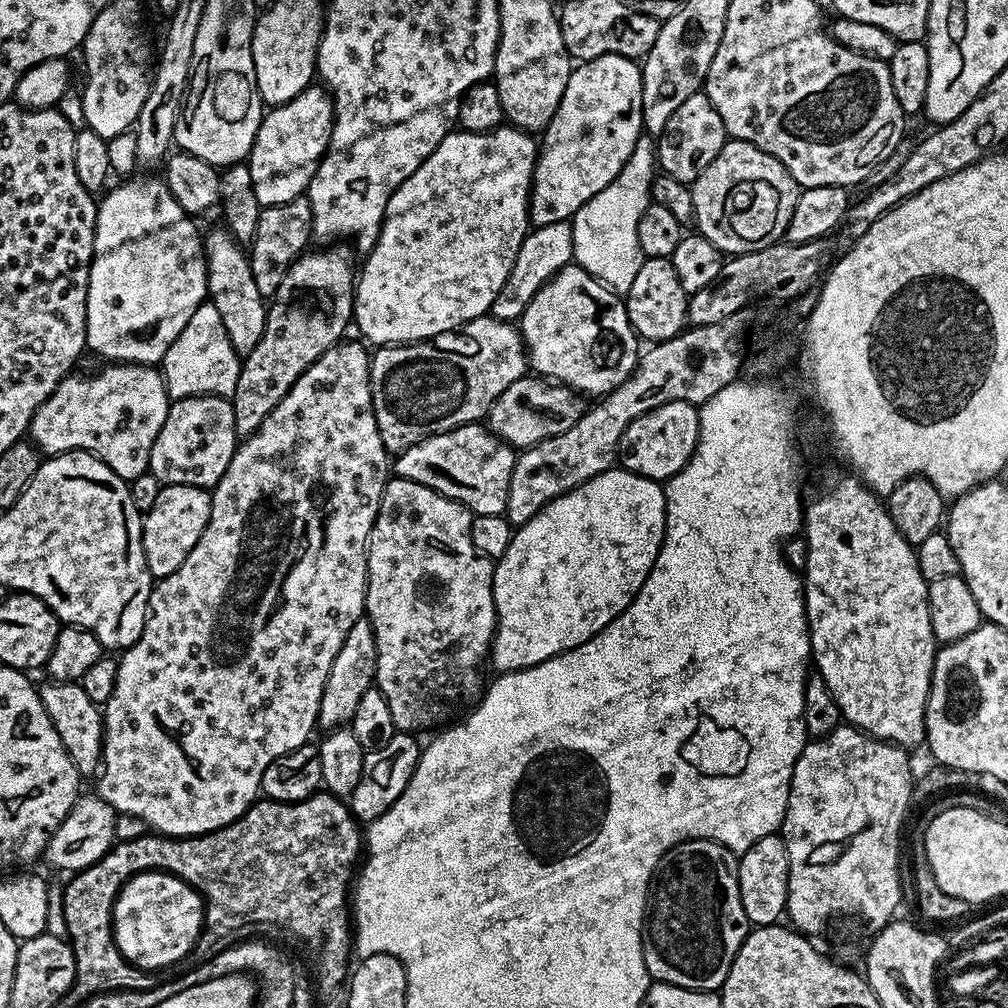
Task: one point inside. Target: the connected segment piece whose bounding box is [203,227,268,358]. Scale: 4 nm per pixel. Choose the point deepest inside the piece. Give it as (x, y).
(231, 287)

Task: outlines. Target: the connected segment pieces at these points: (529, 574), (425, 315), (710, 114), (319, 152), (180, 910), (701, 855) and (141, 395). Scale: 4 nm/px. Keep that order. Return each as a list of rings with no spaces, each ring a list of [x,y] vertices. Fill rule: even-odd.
[[[619,466],[610,467],[554,498],[530,522],[519,525],[506,554],[495,561],[492,570],[496,636],[492,639],[490,664],[496,667],[495,671],[517,672],[538,666],[574,646],[582,646],[582,642],[614,622],[630,606],[642,582],[646,582],[663,541],[663,487]]]
[[[511,126],[493,128],[491,132],[453,130],[446,138],[442,138],[442,142],[438,142],[430,158],[426,158],[426,162],[422,162],[422,166],[418,166],[418,170],[414,170],[414,174],[410,174],[410,178],[406,178],[406,182],[402,182],[398,190],[394,190],[384,211],[384,221],[380,227],[376,245],[363,257],[364,265],[362,263],[359,265],[354,285],[356,289],[354,324],[355,327],[360,327],[361,334],[359,335],[369,345],[391,346],[411,344],[417,340],[432,340],[438,334],[446,334],[463,328],[474,318],[485,315],[491,309],[494,298],[498,298],[498,290],[502,290],[506,278],[512,273],[514,258],[518,258],[518,250],[530,231],[528,196],[532,193],[532,175],[536,169],[538,155],[537,141],[532,140],[535,139],[529,133]]]
[[[703,91],[694,93],[674,114],[670,122],[666,122],[666,130],[658,137],[656,146],[656,159],[658,168],[665,176],[673,176],[685,182],[691,182],[714,162],[718,150],[722,150],[726,133],[722,126],[722,118],[718,118],[718,110],[710,102],[710,98],[704,95]]]
[[[320,86],[306,87],[302,94],[298,94],[290,102],[269,107],[265,111],[264,121],[260,123],[252,152],[246,161],[250,166],[250,175],[254,177],[254,194],[258,194],[261,206],[269,208],[275,204],[290,202],[307,193],[308,183],[314,178],[316,166],[328,149],[333,123],[332,97]]]
[[[139,872],[124,883],[124,889],[116,897],[116,905],[112,907],[112,930],[116,948],[128,963],[145,970],[176,964],[192,947],[197,947],[204,927],[205,907],[203,896],[171,872]]]
[[[684,840],[675,844],[660,859],[656,871],[652,873],[643,930],[644,961],[653,981],[695,992],[719,993],[749,931],[750,925],[746,910],[742,910],[742,894],[738,886],[737,853],[713,840]]]
[[[108,362],[103,366],[105,368],[93,376],[69,374],[54,390],[54,394],[50,394],[50,398],[38,406],[32,419],[30,439],[41,453],[48,456],[77,450],[98,454],[110,466],[110,470],[114,470],[114,474],[130,482],[148,471],[150,450],[154,446],[154,438],[158,438],[158,430],[162,430],[162,422],[166,422],[170,397],[159,367],[119,362]]]

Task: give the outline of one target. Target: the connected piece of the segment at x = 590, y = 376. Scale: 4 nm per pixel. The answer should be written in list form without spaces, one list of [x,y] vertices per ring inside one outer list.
[[[575,262],[558,270],[558,274],[554,274],[554,278],[550,278],[542,290],[534,294],[534,298],[530,298],[526,310],[520,316],[518,327],[524,338],[526,359],[531,371],[562,383],[588,398],[603,398],[622,386],[622,382],[630,378],[642,355],[641,341],[628,321],[627,303]]]

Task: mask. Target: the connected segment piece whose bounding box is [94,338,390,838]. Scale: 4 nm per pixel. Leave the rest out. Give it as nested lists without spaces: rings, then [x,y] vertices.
[[[345,338],[319,356],[300,375],[298,382],[290,386],[286,398],[270,410],[255,434],[243,437],[237,443],[234,458],[230,458],[230,466],[226,466],[226,474],[222,474],[215,488],[211,489],[210,522],[206,530],[202,530],[198,546],[186,554],[186,562],[182,562],[174,574],[161,576],[153,583],[142,634],[138,642],[123,649],[119,657],[114,694],[102,705],[104,751],[102,771],[95,781],[94,792],[116,813],[142,818],[153,833],[173,838],[201,836],[234,822],[251,804],[256,803],[261,795],[260,783],[262,774],[266,774],[266,766],[270,766],[274,758],[290,754],[290,750],[298,750],[298,746],[313,739],[312,727],[317,727],[320,718],[322,690],[326,686],[330,666],[334,666],[334,658],[338,658],[338,650],[342,650],[342,642],[346,642],[350,626],[365,615],[368,539],[384,488],[390,479],[390,453],[384,449],[382,434],[378,434],[378,422],[374,418],[370,352],[359,339],[356,340]]]

